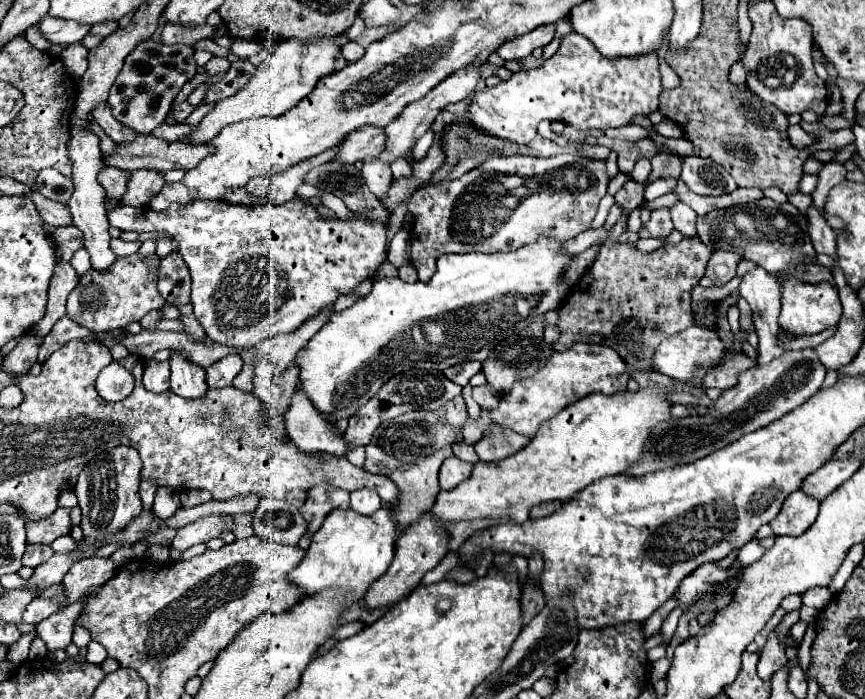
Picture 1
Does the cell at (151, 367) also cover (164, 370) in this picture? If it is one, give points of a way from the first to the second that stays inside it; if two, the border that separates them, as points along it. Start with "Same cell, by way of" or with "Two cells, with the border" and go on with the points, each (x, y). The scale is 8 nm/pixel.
Same cell, by way of (157, 374)

